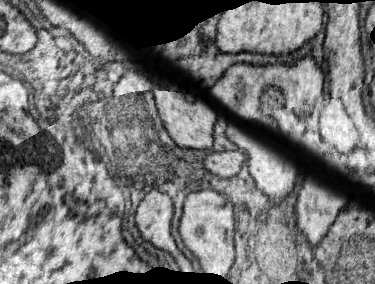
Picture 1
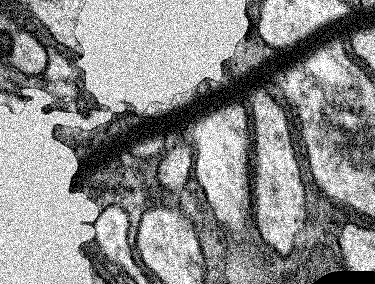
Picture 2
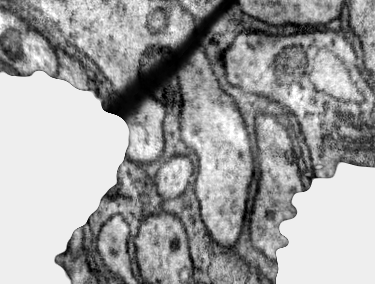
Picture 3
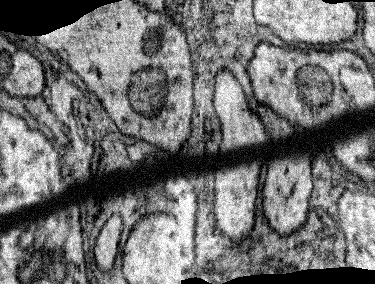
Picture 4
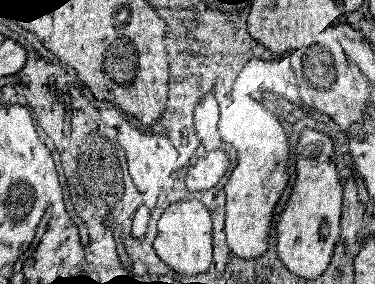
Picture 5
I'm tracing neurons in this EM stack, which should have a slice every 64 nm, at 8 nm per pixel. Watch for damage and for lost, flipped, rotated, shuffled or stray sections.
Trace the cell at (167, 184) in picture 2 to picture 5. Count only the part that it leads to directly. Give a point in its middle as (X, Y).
(205, 174)

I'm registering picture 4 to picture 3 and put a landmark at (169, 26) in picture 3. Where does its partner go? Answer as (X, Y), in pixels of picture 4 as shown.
(162, 44)

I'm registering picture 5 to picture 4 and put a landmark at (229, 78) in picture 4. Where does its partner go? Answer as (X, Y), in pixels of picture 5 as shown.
(208, 94)

